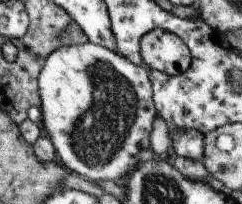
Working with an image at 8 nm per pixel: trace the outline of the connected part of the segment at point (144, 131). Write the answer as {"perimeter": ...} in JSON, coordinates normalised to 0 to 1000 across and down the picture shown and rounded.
{"perimeter":[[[368,201],[236,235],[157,368],[178,657],[219,696],[236,789],[293,848],[376,887],[508,892],[570,804],[583,735],[620,716],[616,657],[645,578],[632,431],[599,324],[570,324],[483,255]]]}

